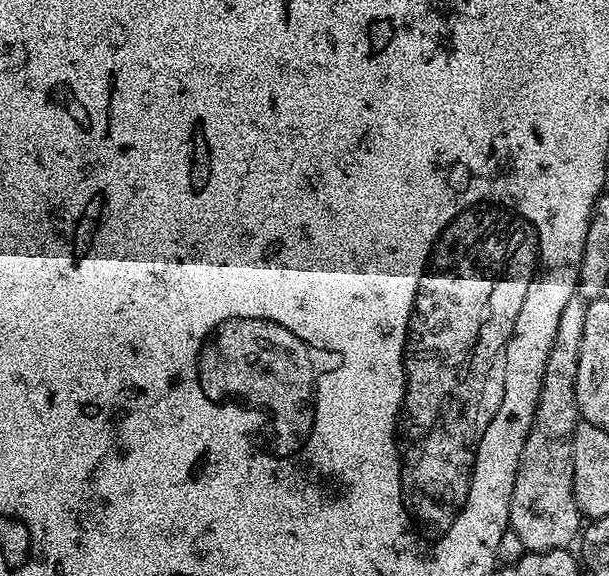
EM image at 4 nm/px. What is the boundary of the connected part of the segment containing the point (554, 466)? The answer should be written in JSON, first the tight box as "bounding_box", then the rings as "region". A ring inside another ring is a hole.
{"bounding_box":[508,297,586,552],"region":[[[572,297],[566,308],[562,308],[562,316],[558,316],[558,336],[554,336],[550,356],[546,356],[538,408],[526,444],[522,444],[508,520],[510,529],[518,532],[528,552],[571,547],[582,530],[582,515],[574,496],[572,441],[582,421],[576,399],[576,377],[585,324],[586,302],[580,297]]]}

